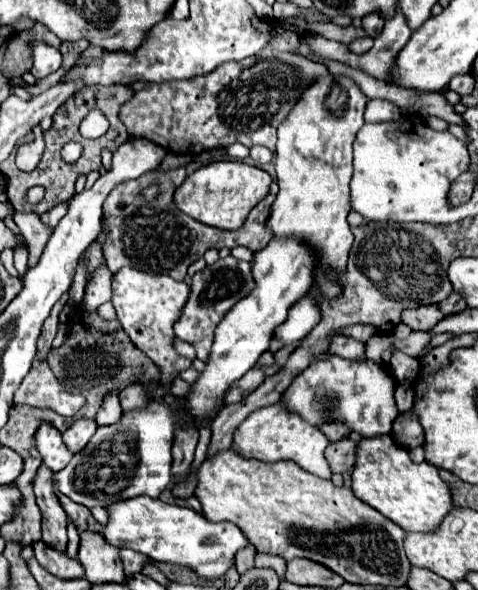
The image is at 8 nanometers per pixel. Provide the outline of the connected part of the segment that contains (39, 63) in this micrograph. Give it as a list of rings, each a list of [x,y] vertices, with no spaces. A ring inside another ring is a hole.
[[[28,41],[28,45],[32,47],[32,53],[30,55],[32,55],[32,61],[34,61],[30,73],[38,81],[60,69],[62,55],[60,55],[58,49],[54,49],[54,47],[50,47],[50,45],[42,43],[42,41]]]

